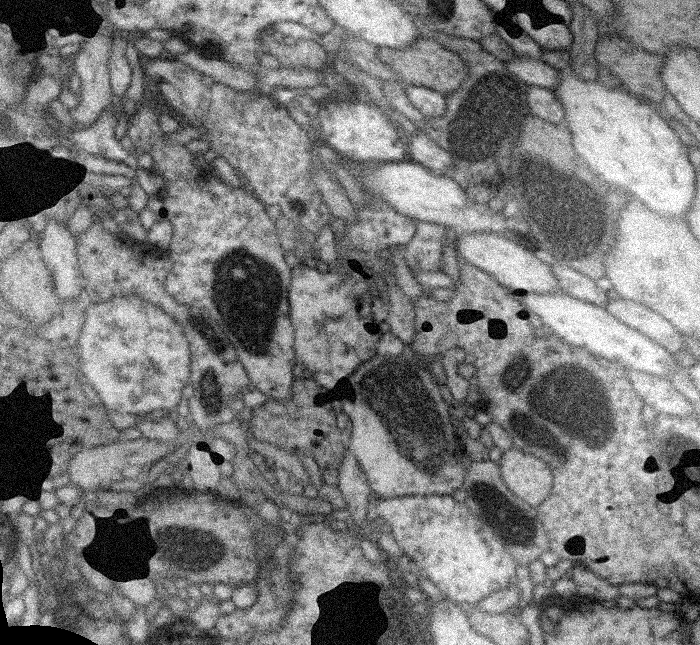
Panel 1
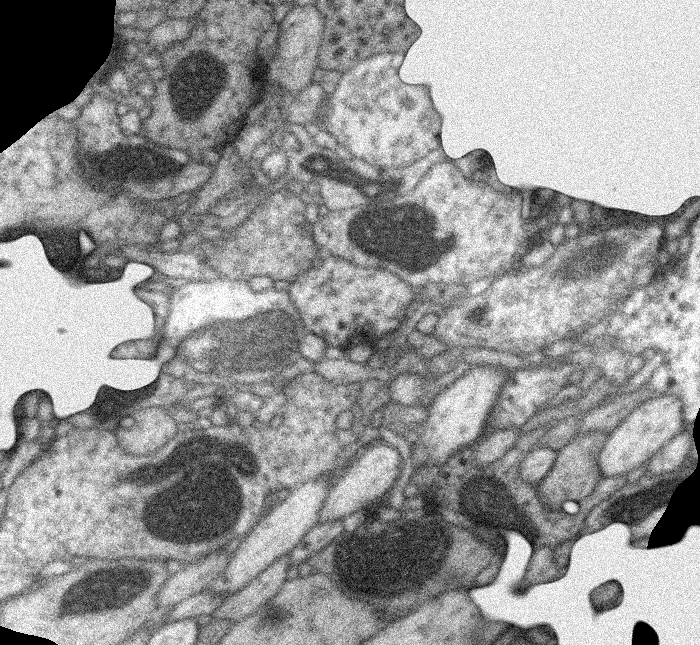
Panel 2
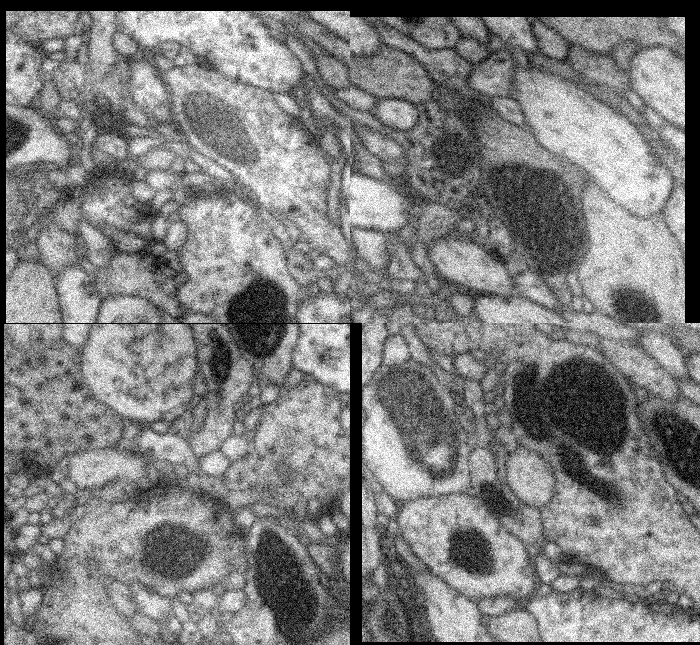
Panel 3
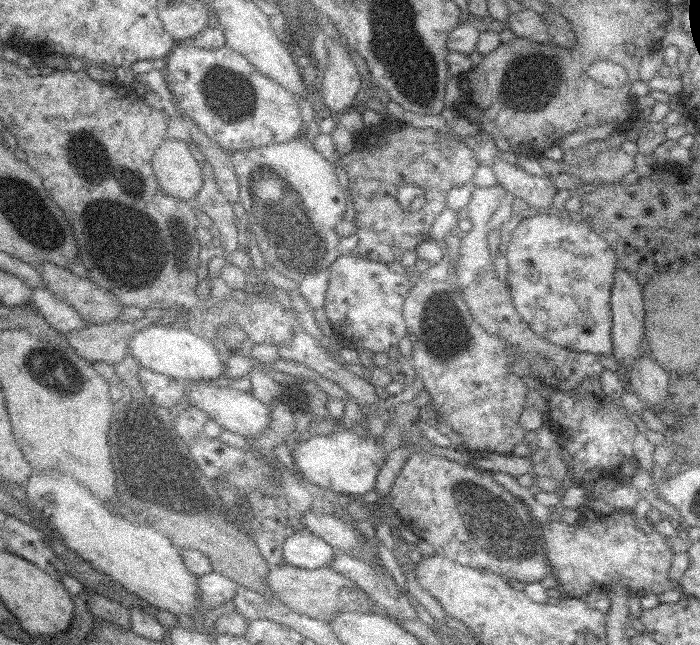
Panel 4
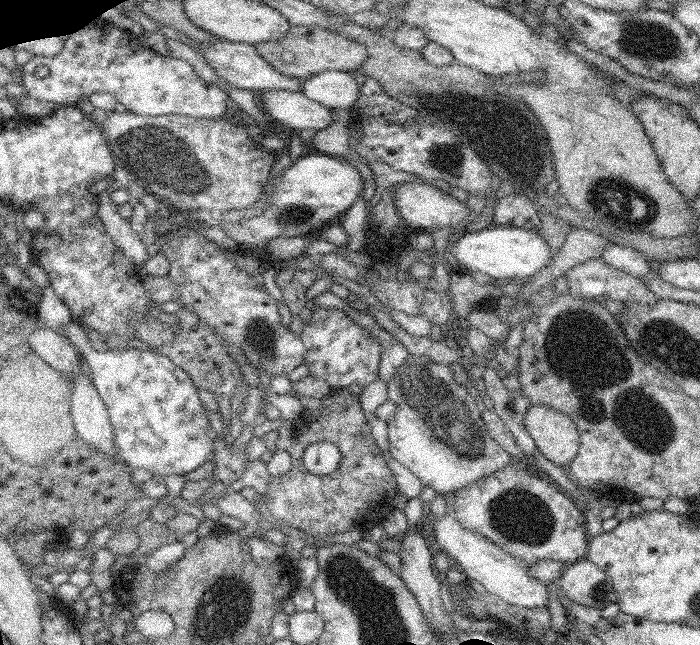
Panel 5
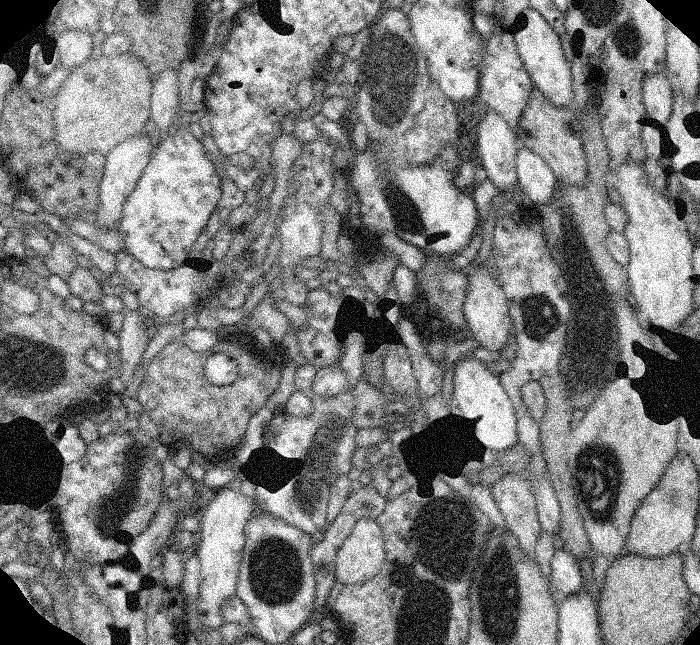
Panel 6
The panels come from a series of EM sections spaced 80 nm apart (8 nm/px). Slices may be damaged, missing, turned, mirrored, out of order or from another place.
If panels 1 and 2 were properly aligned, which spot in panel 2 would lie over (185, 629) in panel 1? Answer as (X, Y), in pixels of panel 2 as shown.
(118, 63)

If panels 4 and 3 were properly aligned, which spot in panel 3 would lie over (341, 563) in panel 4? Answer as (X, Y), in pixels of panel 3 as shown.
(354, 99)

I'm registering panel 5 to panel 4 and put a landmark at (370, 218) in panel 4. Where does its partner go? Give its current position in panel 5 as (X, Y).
(355, 429)

